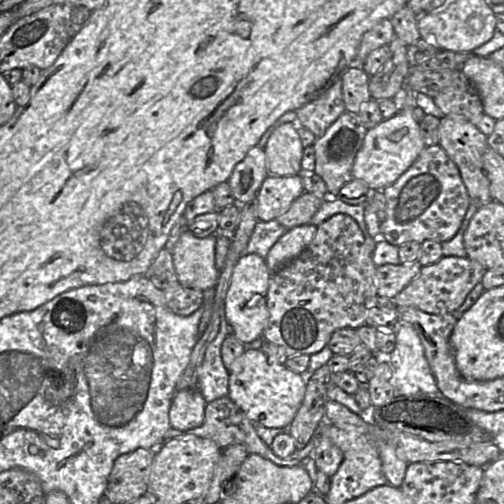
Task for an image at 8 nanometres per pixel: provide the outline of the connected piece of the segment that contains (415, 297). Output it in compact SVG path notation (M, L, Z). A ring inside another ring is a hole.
M443 256L437 262L421 267L411 283L392 300L397 307L412 306L430 314L455 313L481 281L485 270L480 263L468 257Z

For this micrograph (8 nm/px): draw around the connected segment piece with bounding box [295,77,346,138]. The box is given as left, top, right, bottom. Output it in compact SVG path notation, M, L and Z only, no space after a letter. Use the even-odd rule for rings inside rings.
M342 77L322 96L295 110L298 127L308 128L317 138L325 134L331 124L345 112Z

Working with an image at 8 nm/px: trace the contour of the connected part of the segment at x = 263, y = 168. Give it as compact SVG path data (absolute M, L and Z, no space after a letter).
M259 146L252 147L235 165L227 180L236 202L247 203L253 200L268 175L265 150Z

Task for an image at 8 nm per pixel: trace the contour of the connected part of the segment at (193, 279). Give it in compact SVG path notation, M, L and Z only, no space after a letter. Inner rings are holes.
M186 230L176 243L172 255L175 271L182 286L206 291L219 278L215 265L216 234L198 238Z

